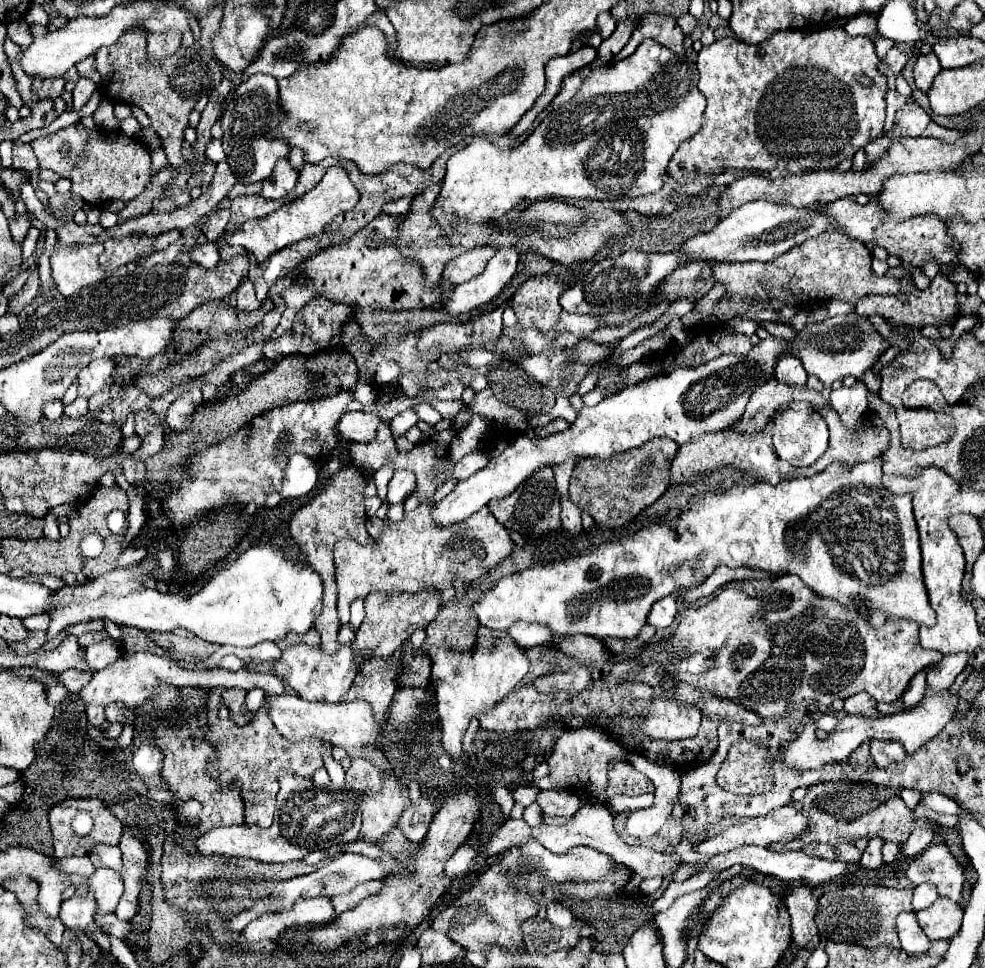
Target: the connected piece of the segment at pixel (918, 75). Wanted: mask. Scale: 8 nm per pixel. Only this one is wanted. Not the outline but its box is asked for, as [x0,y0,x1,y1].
[913,51,941,91]

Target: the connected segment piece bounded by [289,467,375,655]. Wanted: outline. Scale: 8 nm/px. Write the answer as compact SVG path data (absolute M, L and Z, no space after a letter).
M345 467L337 475L331 477L325 491L319 493L311 503L301 507L291 523L289 531L295 543L303 549L307 565L319 573L323 579L323 611L315 619L315 629L321 635L321 649L329 655L339 651L339 615L337 615L337 591L335 591L335 575L333 575L333 545L343 537L357 539L363 545L373 545L373 537L365 531L363 541L363 525L365 525L365 507L363 507L363 491L365 491L365 477L357 467Z

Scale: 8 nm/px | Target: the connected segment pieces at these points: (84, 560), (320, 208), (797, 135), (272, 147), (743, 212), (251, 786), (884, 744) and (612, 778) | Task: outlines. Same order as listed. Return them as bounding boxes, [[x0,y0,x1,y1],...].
[[1,487,129,579],[225,167,359,263],[667,27,887,183],[223,75,291,183],[677,201,829,261],[208,687,323,827],[871,741,907,767],[597,761,654,801]]

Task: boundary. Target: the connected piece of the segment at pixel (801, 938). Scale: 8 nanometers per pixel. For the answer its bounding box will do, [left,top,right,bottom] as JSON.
[785,887,819,949]

